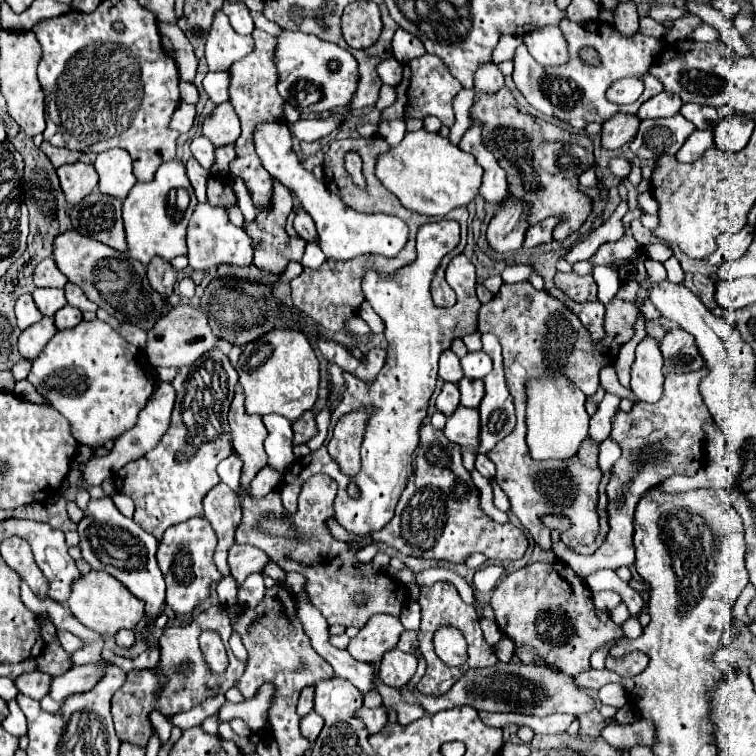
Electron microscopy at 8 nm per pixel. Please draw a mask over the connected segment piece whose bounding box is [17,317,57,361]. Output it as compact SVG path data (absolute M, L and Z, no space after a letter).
M43 317L39 321L39 325L25 329L19 335L19 341L17 341L21 357L27 359L27 361L33 361L45 349L47 341L51 341L51 337L55 335L55 331L57 329L53 325L53 317Z

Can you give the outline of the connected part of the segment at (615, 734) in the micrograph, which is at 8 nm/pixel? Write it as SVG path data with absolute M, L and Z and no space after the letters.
M635 721L629 725L611 723L601 731L601 737L615 749L625 751L635 745L653 745L653 725L651 721Z

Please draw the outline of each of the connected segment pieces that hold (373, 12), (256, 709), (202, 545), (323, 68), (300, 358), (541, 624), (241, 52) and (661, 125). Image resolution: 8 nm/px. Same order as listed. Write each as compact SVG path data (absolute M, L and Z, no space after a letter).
M373 1L347 5L341 17L342 36L354 49L371 47L381 33L381 13Z
M265 683L259 687L259 691L251 699L245 699L243 703L223 705L219 711L219 719L221 721L243 719L253 733L259 733L261 737L271 739L273 729L269 725L269 707L273 697L275 697L275 687Z
M191 519L191 521L179 523L167 529L167 533L163 535L157 549L157 563L167 583L165 601L175 613L183 613L183 615L193 613L193 609L209 597L211 583L221 579L221 573L213 563L215 545L217 545L217 537L207 519Z
M283 29L277 35L275 45L275 67L277 67L277 91L301 113L319 113L345 107L357 85L355 57L339 45L321 41L315 35L297 33Z
M271 329L259 339L247 343L235 369L245 393L247 413L279 413L289 421L295 421L317 401L319 361L307 335L299 329Z
M561 561L531 563L509 573L495 587L491 607L505 635L567 675L591 669L591 653L623 637L621 627L611 621L609 613L595 613L595 609L591 609L591 593L583 579Z
M217 11L205 43L205 59L209 71L227 71L235 61L249 55L251 49L253 49L251 37L237 35L231 29L227 17L221 11Z
M679 113L665 119L645 119L629 147L641 159L659 159L663 155L675 155L693 131L695 125Z

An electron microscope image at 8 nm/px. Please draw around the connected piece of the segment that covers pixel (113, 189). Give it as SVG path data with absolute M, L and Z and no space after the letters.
M109 149L97 155L95 169L99 173L99 191L125 199L129 189L135 185L131 157L125 149Z

